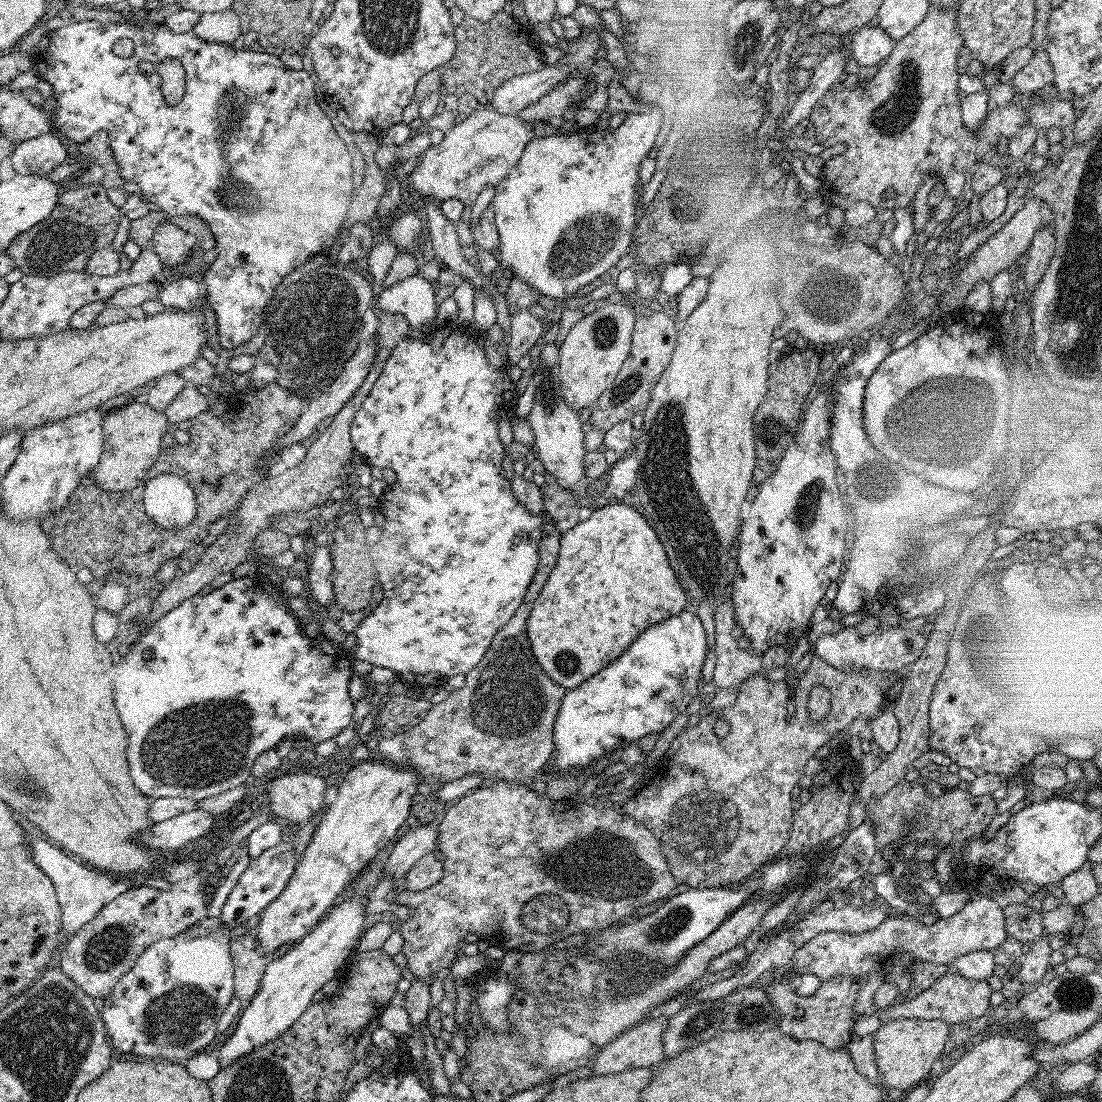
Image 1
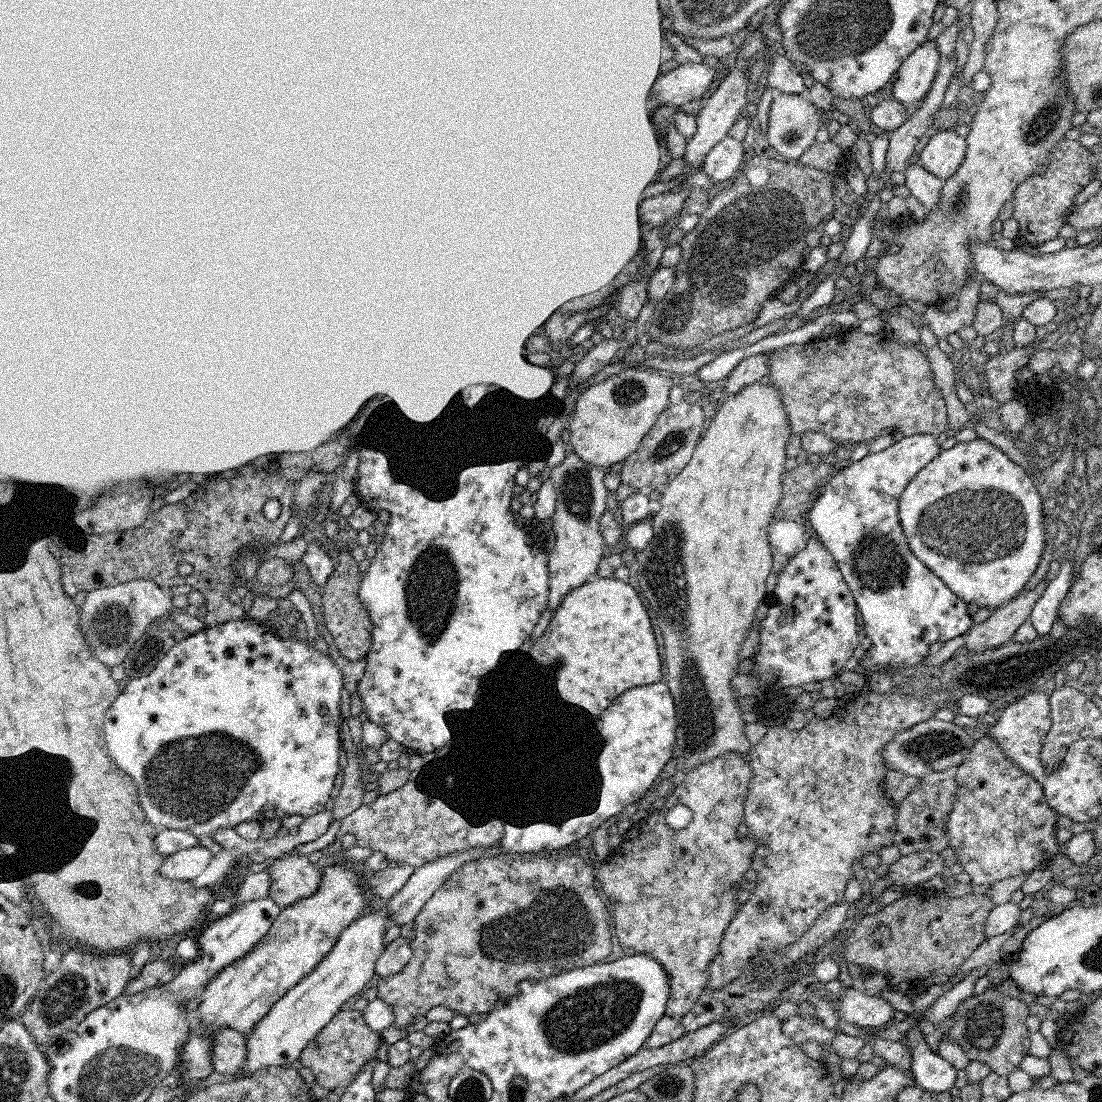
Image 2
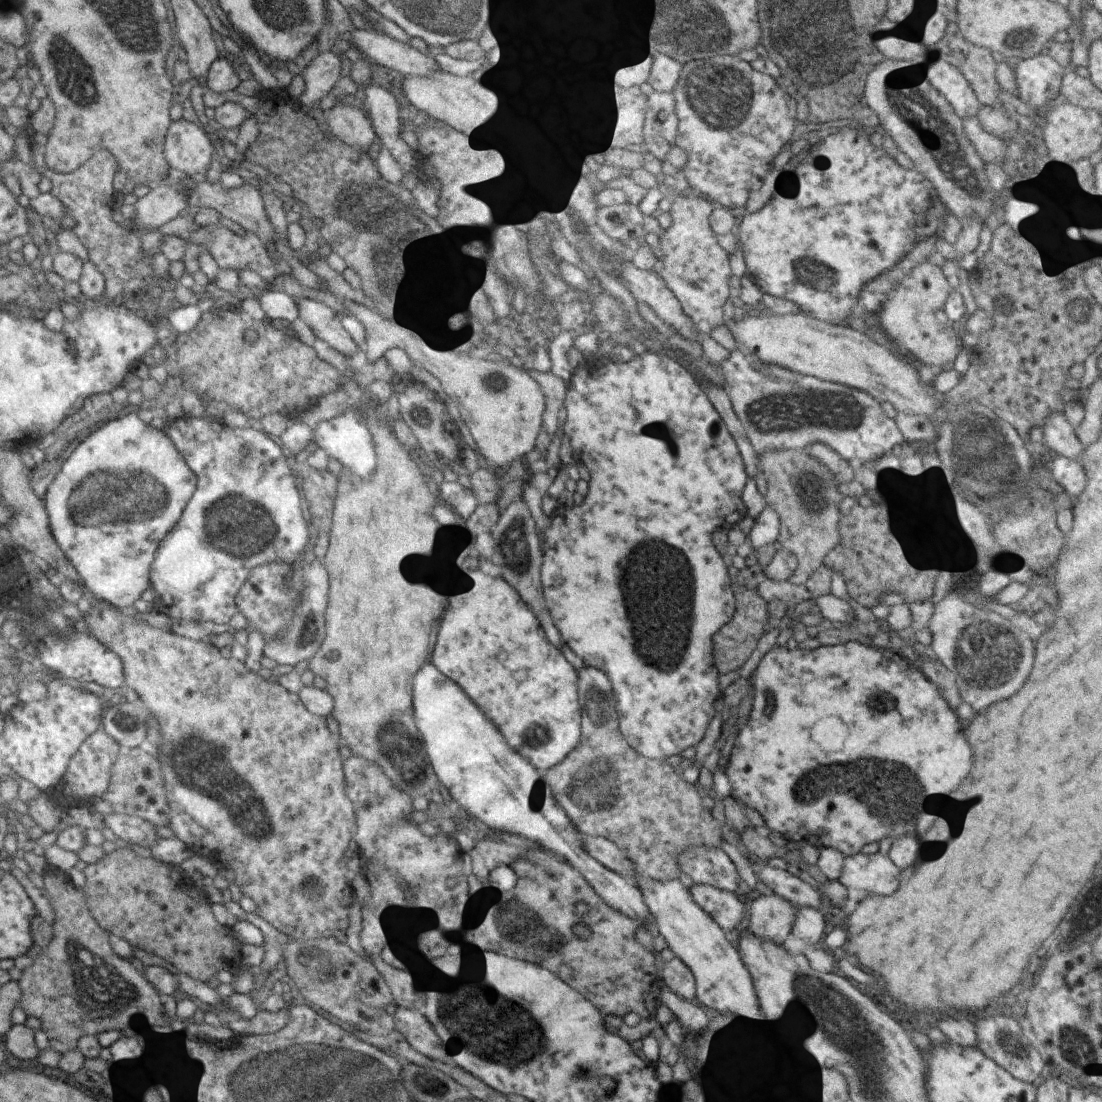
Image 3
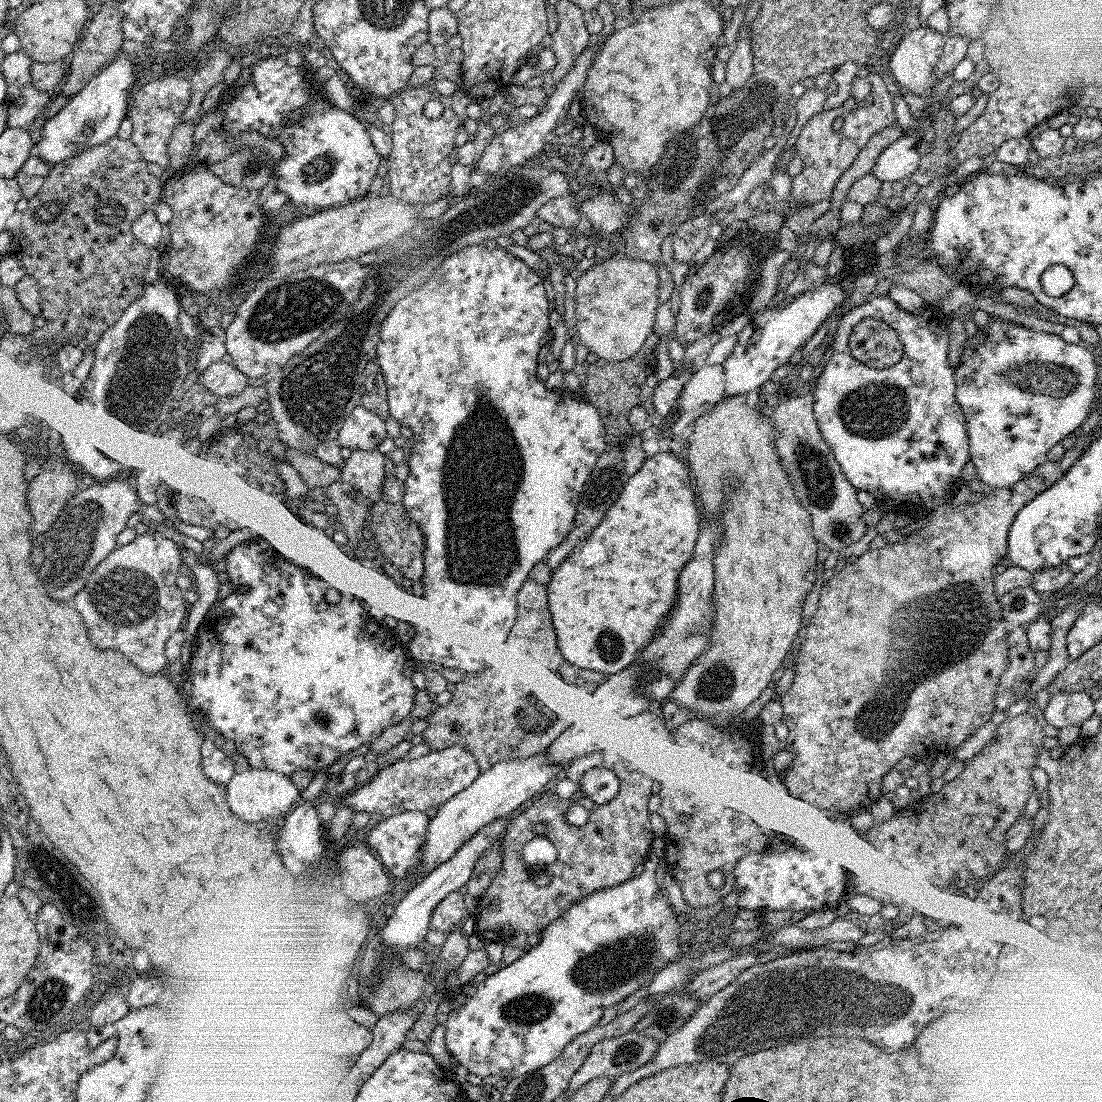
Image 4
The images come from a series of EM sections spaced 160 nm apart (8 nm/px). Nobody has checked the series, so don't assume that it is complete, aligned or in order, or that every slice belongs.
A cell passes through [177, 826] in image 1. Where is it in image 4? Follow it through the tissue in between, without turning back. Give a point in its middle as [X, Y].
[257, 795]

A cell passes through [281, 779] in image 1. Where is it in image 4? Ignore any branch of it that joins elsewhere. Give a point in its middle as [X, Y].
[363, 879]

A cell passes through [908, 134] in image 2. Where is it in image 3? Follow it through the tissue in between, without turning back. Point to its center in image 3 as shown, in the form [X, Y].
[193, 31]

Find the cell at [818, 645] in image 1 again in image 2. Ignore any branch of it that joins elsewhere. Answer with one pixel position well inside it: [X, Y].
[932, 746]

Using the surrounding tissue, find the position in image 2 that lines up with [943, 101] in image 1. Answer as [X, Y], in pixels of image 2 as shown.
[982, 243]

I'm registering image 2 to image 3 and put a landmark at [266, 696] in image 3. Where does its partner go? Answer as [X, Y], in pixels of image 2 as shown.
[825, 714]

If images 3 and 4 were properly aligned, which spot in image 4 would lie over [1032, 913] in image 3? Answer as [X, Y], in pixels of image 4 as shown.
[94, 851]

